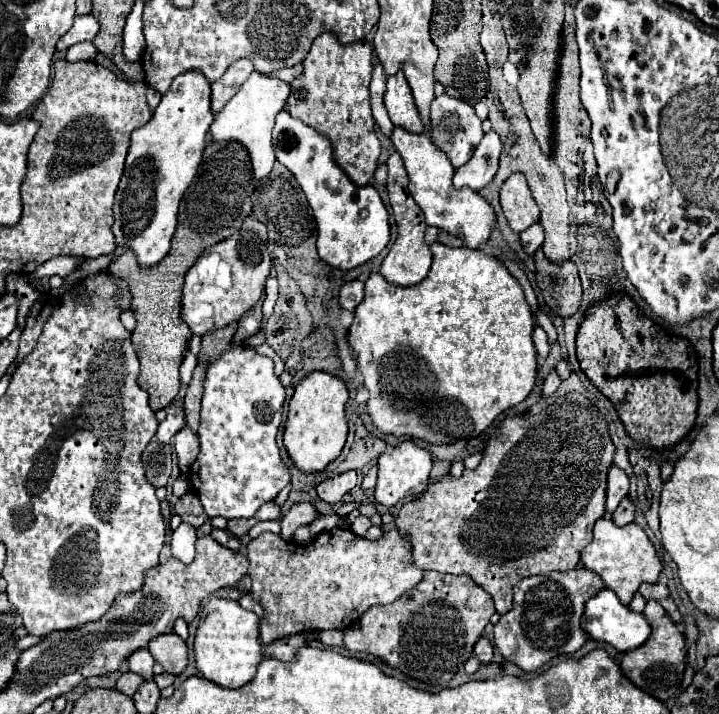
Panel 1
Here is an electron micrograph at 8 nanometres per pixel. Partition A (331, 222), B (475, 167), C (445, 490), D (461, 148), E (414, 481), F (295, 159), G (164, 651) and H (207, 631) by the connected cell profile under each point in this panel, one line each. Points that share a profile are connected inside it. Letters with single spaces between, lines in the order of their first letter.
A F
B
C
D
E
G
H

